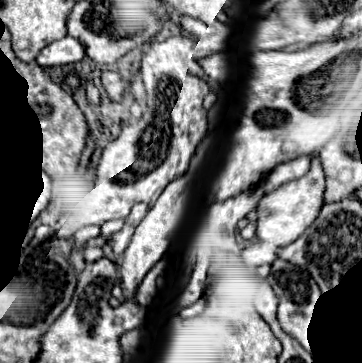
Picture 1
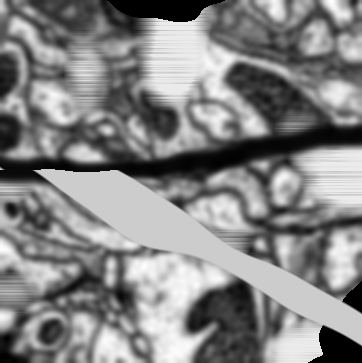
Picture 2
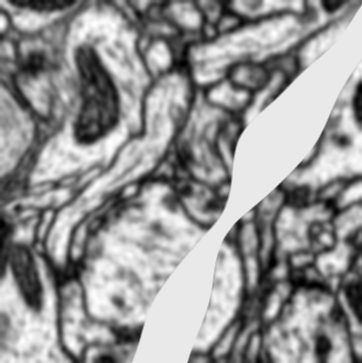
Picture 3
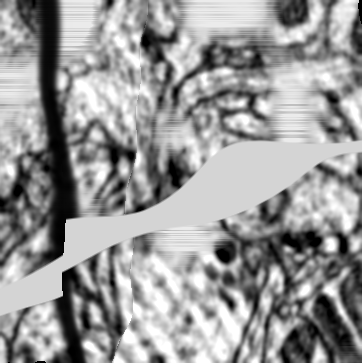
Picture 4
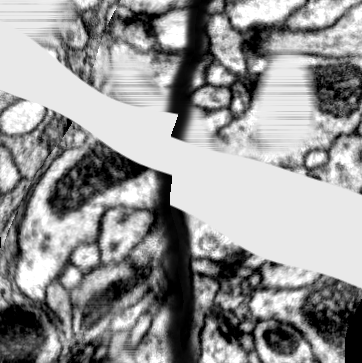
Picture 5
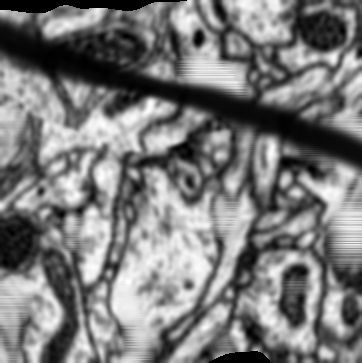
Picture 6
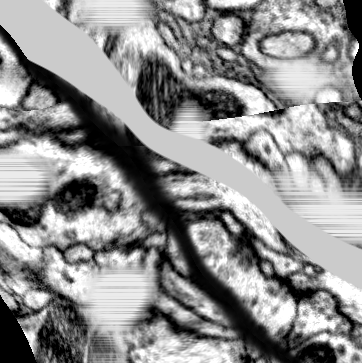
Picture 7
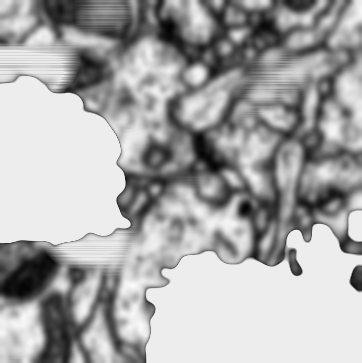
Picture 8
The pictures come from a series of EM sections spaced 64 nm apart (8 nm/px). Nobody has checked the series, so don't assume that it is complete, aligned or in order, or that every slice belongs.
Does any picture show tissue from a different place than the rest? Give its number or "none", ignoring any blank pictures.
none

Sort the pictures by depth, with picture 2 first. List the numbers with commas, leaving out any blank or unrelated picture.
2, 5, 7, 1, 3, 6, 8, 4

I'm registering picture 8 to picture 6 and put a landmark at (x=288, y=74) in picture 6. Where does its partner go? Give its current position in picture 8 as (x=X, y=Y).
(x=272, y=35)

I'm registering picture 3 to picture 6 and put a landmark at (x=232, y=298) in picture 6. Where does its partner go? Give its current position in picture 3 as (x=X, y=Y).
(x=259, y=336)

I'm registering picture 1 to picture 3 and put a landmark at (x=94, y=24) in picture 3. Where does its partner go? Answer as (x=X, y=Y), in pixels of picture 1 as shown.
(x=180, y=56)

